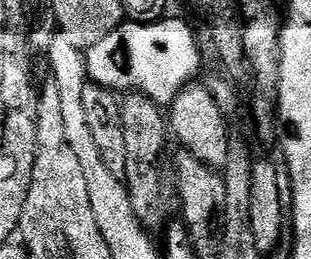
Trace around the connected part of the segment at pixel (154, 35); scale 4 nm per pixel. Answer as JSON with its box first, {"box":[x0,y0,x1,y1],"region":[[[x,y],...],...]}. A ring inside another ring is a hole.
{"box":[85,17,204,108],"region":[[[163,17],[157,23],[123,21],[115,31],[108,33],[108,37],[104,37],[104,41],[92,45],[85,52],[89,82],[115,93],[146,95],[153,103],[157,103],[159,108],[169,108],[175,97],[186,88],[186,84],[199,78],[198,70],[203,70],[204,67],[200,39],[194,36],[193,29],[184,20],[170,18]]]}

